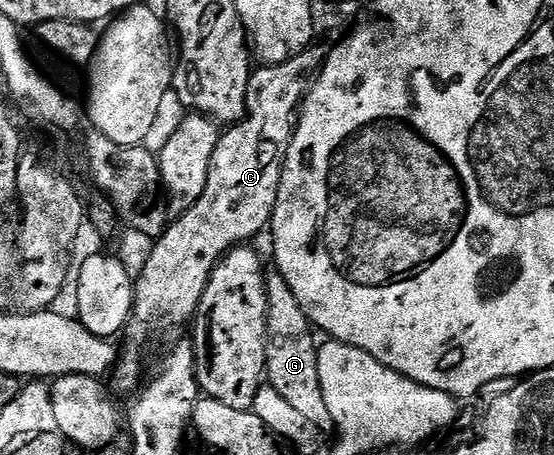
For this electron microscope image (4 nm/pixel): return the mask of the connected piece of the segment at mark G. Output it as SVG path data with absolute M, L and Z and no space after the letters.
M277 270L266 273L267 285L267 370L266 379L289 406L300 411L313 426L320 430L334 429L333 414L329 414L329 406L325 406L325 394L321 390L319 377L319 348L315 344L316 333L305 310L297 302L293 290L289 290L289 282Z

